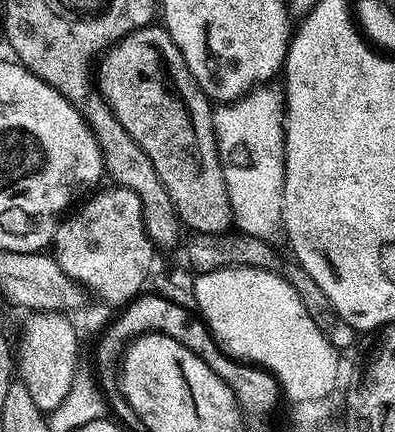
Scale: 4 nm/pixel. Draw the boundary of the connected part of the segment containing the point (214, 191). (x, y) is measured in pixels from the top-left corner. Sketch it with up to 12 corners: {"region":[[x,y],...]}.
{"region":[[166,28],[98,57],[97,91],[192,233],[233,205],[213,104]]}

